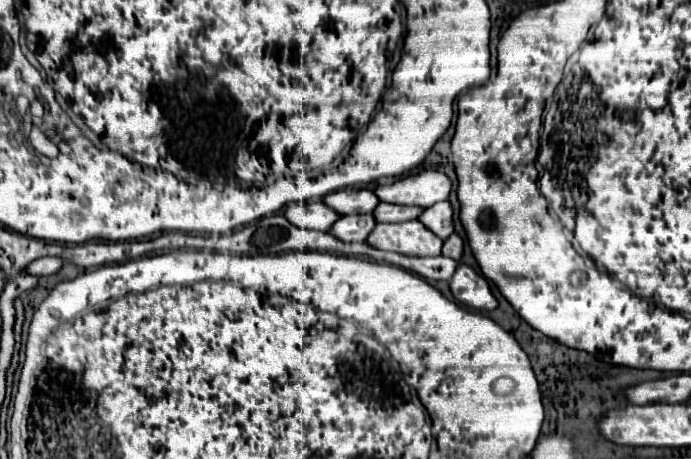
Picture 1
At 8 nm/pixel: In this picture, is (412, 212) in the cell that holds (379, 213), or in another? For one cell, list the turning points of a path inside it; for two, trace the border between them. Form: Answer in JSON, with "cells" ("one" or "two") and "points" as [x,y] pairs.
{"cells":"one","points":[[411,213]]}

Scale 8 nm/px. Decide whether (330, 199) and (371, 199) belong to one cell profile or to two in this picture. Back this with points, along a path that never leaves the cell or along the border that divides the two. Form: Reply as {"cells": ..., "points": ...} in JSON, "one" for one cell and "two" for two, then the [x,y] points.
{"cells":"one","points":[[350,203]]}

